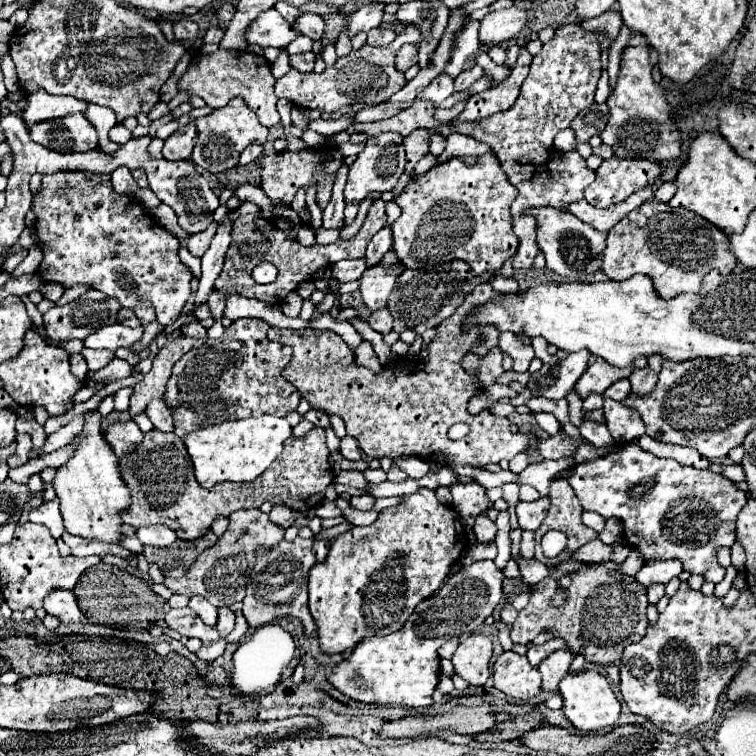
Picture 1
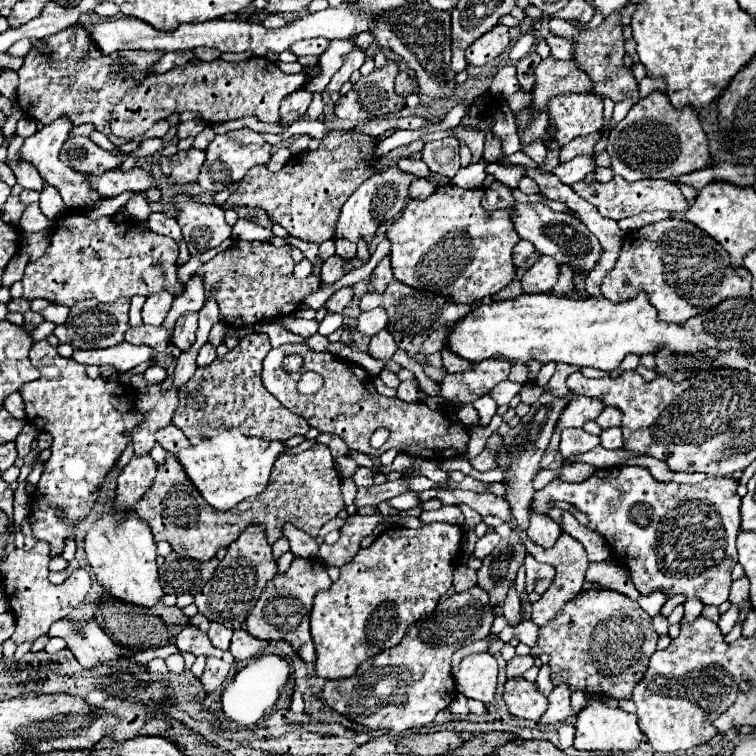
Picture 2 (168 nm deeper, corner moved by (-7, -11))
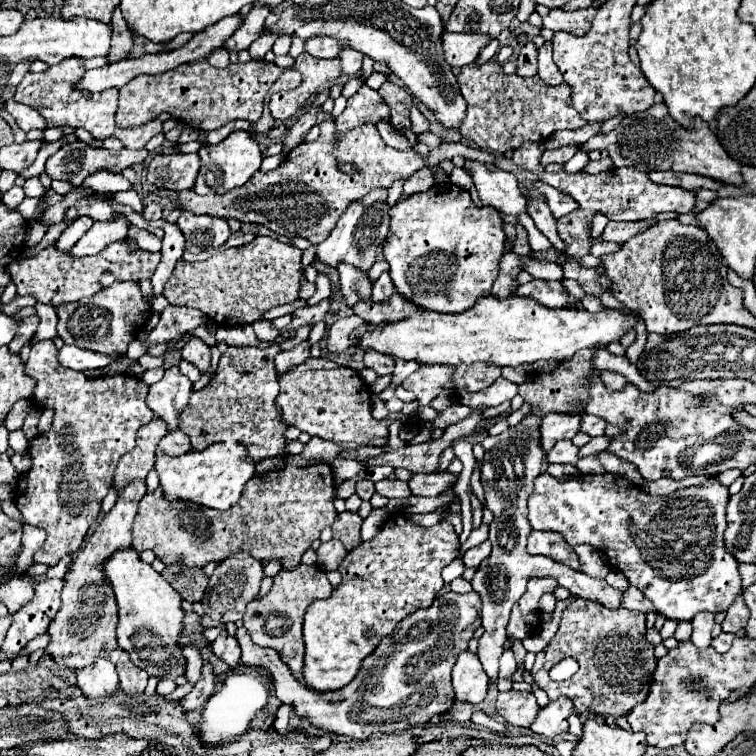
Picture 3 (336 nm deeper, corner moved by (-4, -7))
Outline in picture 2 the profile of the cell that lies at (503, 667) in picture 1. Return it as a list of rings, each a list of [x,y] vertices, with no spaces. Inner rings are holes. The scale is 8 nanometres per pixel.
[[[522,676],[506,680],[504,702],[510,714],[530,720],[540,720],[548,708],[548,698],[538,690],[536,682],[528,682]]]

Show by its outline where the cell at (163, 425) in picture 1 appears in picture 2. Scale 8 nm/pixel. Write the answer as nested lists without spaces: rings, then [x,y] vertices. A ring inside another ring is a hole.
[[[168,424],[168,426],[160,428],[160,430],[156,432],[156,442],[160,442],[160,444],[164,446],[164,450],[174,452],[174,454],[176,454],[180,448],[190,446],[190,442],[188,442],[188,438],[184,436],[184,432],[180,432],[180,428],[176,428],[174,424]]]

